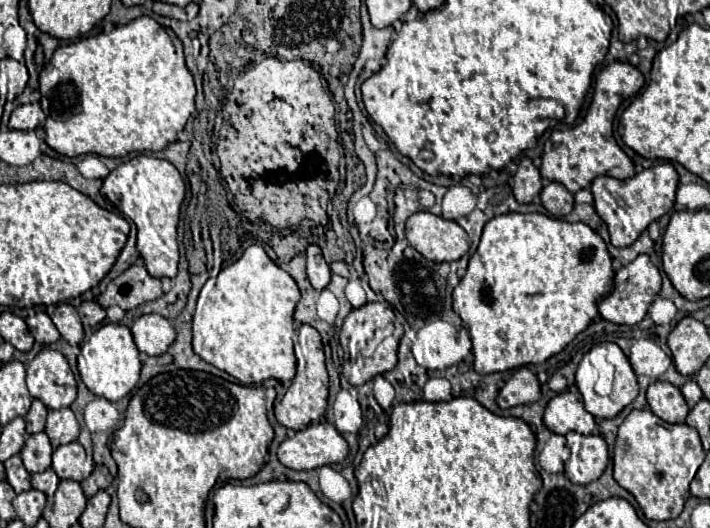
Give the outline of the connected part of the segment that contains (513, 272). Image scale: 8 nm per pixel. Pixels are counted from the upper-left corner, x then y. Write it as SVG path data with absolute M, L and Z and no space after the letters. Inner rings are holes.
M509 212L509 214L503 214L503 216L495 216L491 218L485 228L483 228L483 234L481 234L481 242L475 250L475 254L469 258L469 266L467 266L467 272L465 276L461 278L459 286L455 288L455 292L452 294L452 307L461 320L467 324L469 328L469 334L471 334L471 342L473 342L473 356L475 356L475 362L473 366L476 372L479 374L491 374L491 372L505 372L505 370L513 370L513 368L519 368L519 366L525 366L525 364L543 364L549 356L553 354L559 354L579 332L583 332L589 322L597 316L597 306L599 302L613 290L613 266L611 266L611 256L607 252L607 246L603 242L603 238L593 232L585 222L563 222L563 220L557 220L557 218L551 218L547 214L541 214L541 212L531 212L531 214L517 214L517 212Z

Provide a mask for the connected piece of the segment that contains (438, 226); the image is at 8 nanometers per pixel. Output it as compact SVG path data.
M423 210L409 216L407 240L421 256L433 262L459 260L471 248L471 238L457 222Z

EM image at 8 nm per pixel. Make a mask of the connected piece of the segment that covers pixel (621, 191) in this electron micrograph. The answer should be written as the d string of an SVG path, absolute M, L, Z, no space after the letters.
M659 161L643 170L641 174L635 174L633 178L627 178L623 182L609 176L597 176L593 180L591 192L595 196L595 210L609 228L611 244L619 248L633 244L653 220L661 218L673 208L677 186L679 186L677 170L667 161Z

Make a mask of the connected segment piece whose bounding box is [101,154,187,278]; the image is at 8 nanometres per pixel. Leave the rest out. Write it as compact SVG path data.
M139 154L129 162L117 166L105 180L101 192L115 204L115 208L131 218L137 226L137 250L145 262L145 268L155 278L173 278L179 264L177 246L177 222L181 204L185 200L185 182L179 170L161 158Z

